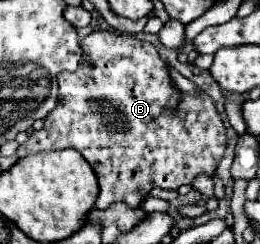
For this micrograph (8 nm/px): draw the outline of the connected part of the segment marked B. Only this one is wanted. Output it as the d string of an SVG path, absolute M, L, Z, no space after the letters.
M92 31L80 41L80 45L84 55L78 71L64 71L58 75L60 103L44 119L44 127L40 131L32 131L28 141L18 147L18 157L68 147L76 149L92 165L98 177L98 209L106 209L116 201L140 205L154 187L178 191L180 185L190 185L196 175L212 175L216 171L226 151L226 127L222 125L214 101L202 91L200 95L190 97L176 89L168 79L166 63L150 41L118 31Z

